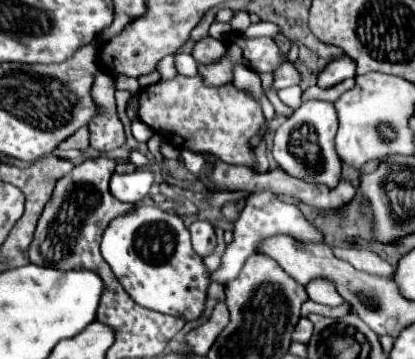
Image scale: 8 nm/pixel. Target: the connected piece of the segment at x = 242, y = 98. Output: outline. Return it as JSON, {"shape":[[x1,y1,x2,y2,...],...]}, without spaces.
{"shape":[[176,74,172,80,160,80,140,90,138,118,178,150,188,148,200,154,216,154,226,164,242,166,254,164,254,154,248,148,248,140,264,124,262,108,250,92,236,88,234,84,216,88,204,86,202,76,188,78,180,74]]}

